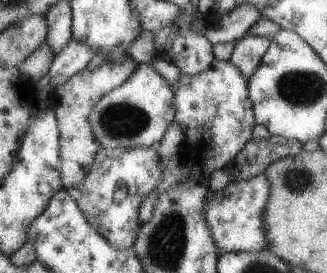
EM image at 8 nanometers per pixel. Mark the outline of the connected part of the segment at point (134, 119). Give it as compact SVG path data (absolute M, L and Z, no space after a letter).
M138 63L132 74L120 86L108 91L92 109L89 121L96 138L104 148L157 146L164 138L170 123L175 120L176 107L173 96L173 86L152 66L152 63Z

